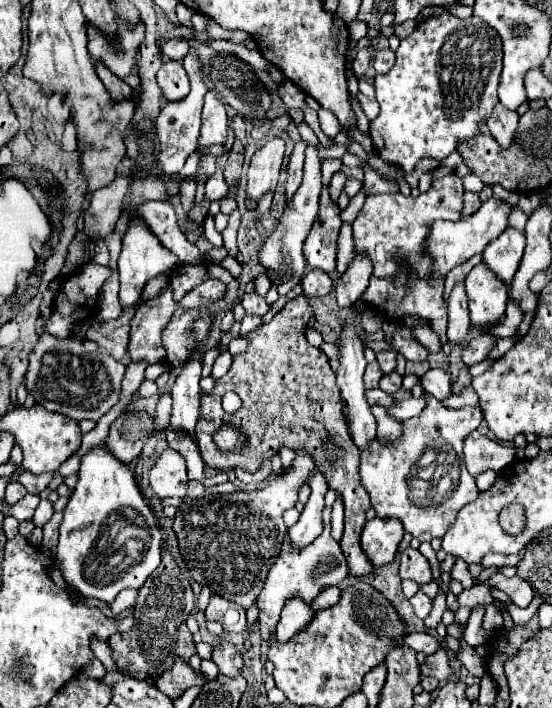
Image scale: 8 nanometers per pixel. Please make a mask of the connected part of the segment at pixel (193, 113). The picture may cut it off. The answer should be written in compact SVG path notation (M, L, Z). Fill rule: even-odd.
M188 52L182 60L184 64L184 70L190 78L190 94L186 98L182 98L180 102L168 102L158 118L156 118L156 130L158 130L158 140L160 140L160 146L162 146L162 152L160 152L160 166L164 168L166 174L174 174L178 172L186 158L196 150L196 142L198 142L198 136L200 136L200 112L202 112L202 100L204 100L204 94L206 94L206 84L202 80L202 64L198 60L198 56L194 52Z

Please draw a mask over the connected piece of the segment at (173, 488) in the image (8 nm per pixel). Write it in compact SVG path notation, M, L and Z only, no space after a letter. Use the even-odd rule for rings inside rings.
M164 450L152 470L150 470L150 488L160 496L160 498L170 498L186 496L186 486L188 486L188 476L186 476L186 462L180 454L174 450Z

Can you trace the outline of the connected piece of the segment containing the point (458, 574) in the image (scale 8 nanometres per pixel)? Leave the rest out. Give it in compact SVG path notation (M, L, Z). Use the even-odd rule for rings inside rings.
M456 558L454 566L452 566L452 570L450 570L450 576L452 576L454 580L458 580L464 588L470 588L470 586L474 584L474 580L472 580L472 576L470 576L470 572L468 572L468 564L464 564L464 560L458 560L458 558Z

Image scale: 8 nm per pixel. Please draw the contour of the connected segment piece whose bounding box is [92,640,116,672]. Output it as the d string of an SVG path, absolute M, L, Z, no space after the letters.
M92 640L92 652L94 652L94 656L96 656L104 666L106 666L108 672L114 672L114 670L116 670L116 662L112 660L112 652L110 652L108 642Z

